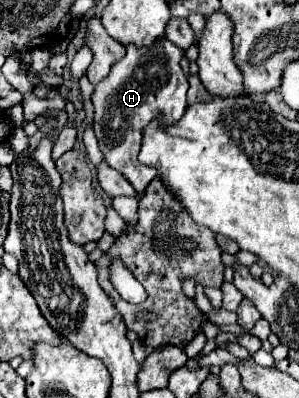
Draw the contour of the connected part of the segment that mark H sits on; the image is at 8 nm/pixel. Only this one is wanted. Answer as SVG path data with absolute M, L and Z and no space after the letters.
M158 38L150 50L126 46L126 56L112 66L110 74L94 88L92 94L94 134L104 160L110 168L126 176L126 180L138 190L138 196L142 196L146 186L158 176L154 168L148 168L136 160L140 152L142 130L158 114L162 114L166 124L178 122L188 106L188 78L180 68L182 56L184 50L178 50L178 46L174 46L168 38Z

